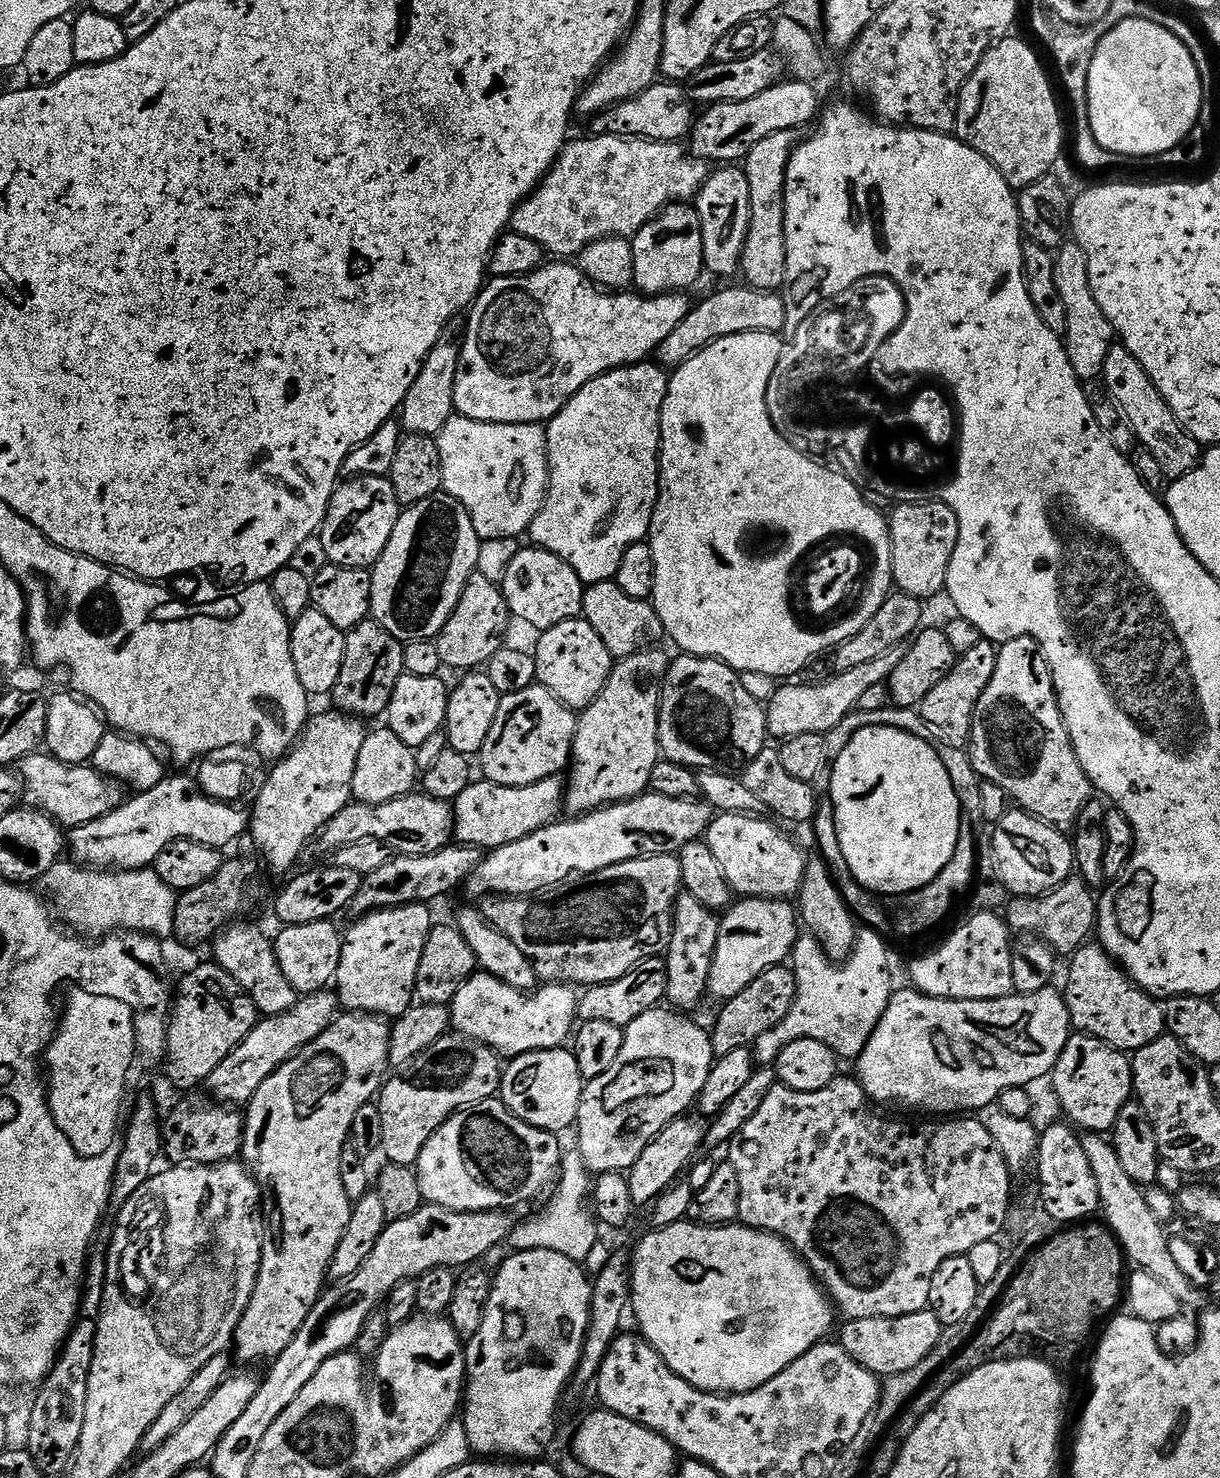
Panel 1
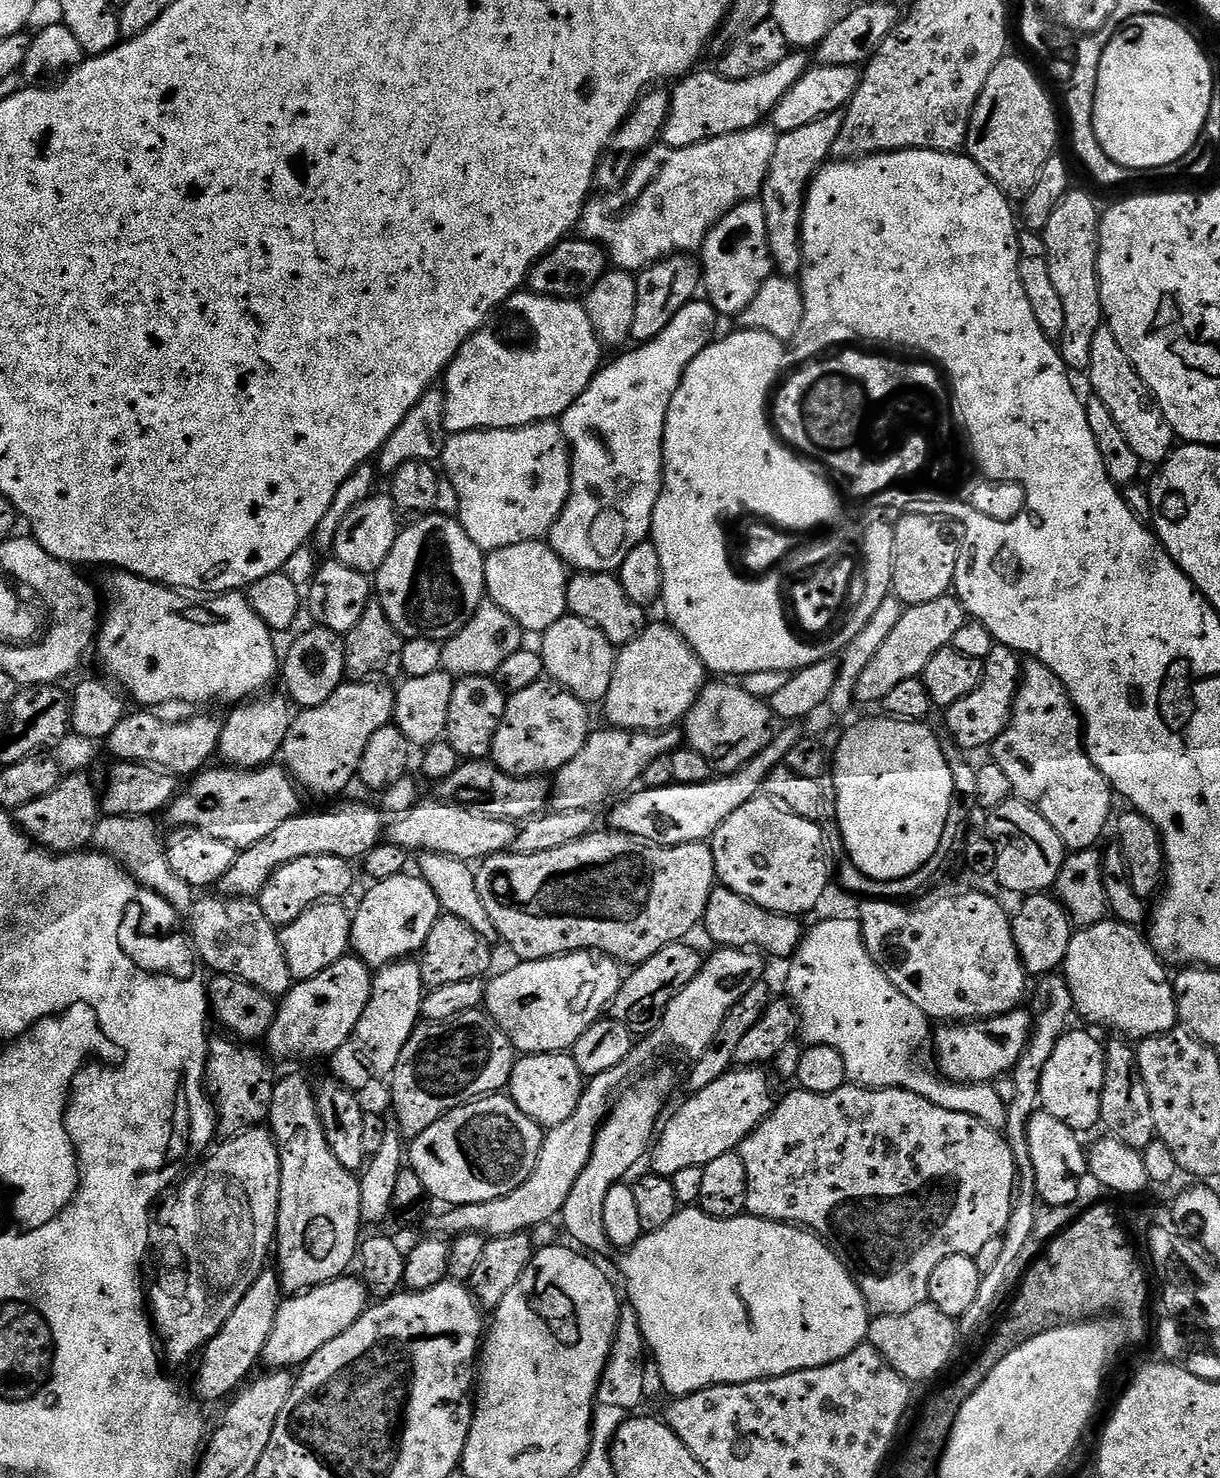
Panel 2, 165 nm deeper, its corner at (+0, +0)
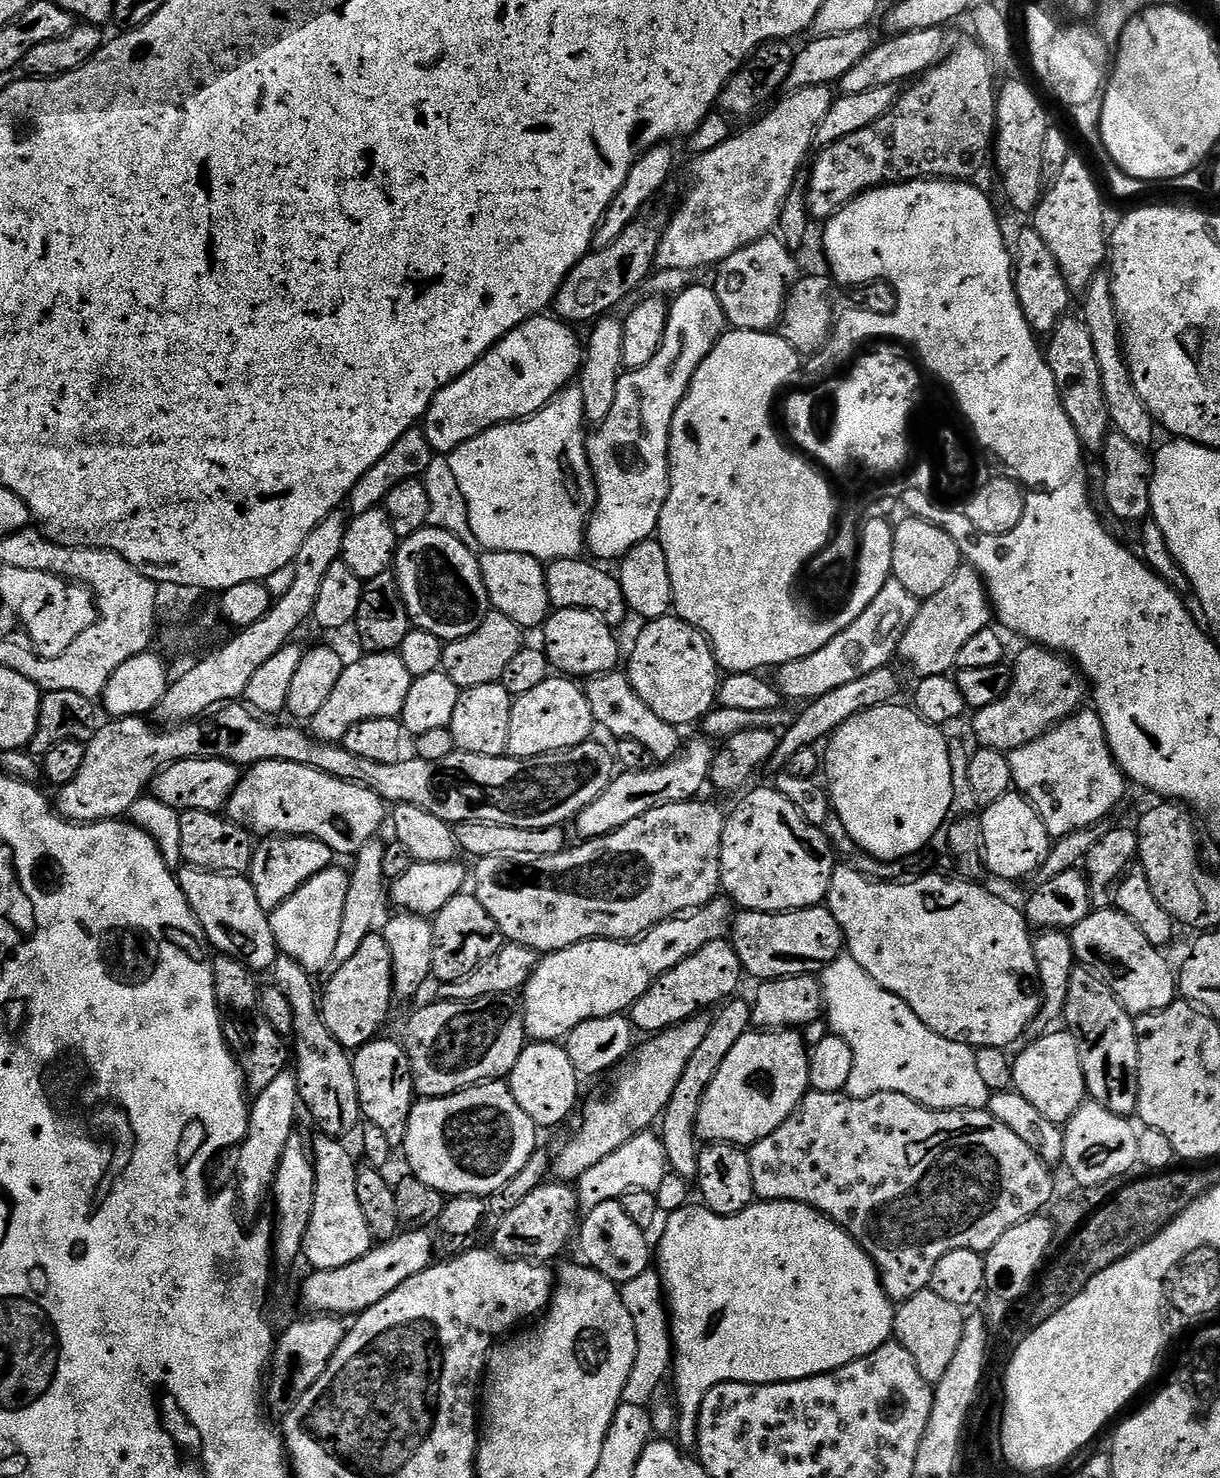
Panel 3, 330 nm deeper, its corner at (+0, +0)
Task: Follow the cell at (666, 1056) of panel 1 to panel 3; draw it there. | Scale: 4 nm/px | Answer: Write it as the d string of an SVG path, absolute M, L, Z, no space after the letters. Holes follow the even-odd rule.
M766 1200L754 1202L749 1208L733 1216L719 1216L703 1206L692 1207L682 1207L665 1219L668 1221L664 1224L660 1245L657 1248L655 1245L654 1248L654 1267L664 1283L664 1299L670 1313L674 1349L674 1395L680 1421L674 1434L677 1445L684 1450L695 1449L700 1403L715 1384L789 1384L792 1380L805 1380L811 1376L833 1372L858 1358L866 1358L866 1354L874 1354L878 1346L889 1343L893 1339L892 1327L896 1317L894 1301L886 1294L874 1262L864 1253L862 1246L858 1246L858 1242L854 1242L854 1238L846 1234L846 1230L839 1228L829 1216L823 1216L818 1209L789 1200Z

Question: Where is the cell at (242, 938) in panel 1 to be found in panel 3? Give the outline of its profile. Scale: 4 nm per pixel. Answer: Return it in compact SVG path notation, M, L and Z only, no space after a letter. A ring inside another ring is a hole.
M187 866L181 867L175 877L209 945L219 955L234 958L257 974L267 973L276 961L278 949L274 942L274 930L270 930L268 913L258 903L251 879L244 874L207 872Z

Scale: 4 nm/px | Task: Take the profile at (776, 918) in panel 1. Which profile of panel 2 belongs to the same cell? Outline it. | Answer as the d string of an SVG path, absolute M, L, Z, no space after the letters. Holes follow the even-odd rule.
M720 948L712 957L701 963L698 974L679 994L666 1006L660 1025L643 1037L644 1040L633 1047L632 1053L614 1070L606 1070L606 1074L591 1077L585 1083L584 1092L580 1095L578 1106L566 1122L547 1129L544 1141L538 1154L536 1169L510 1194L499 1200L478 1202L477 1204L457 1204L444 1210L436 1220L437 1233L448 1238L461 1236L463 1232L476 1232L480 1236L505 1236L528 1232L547 1220L561 1215L566 1198L570 1198L570 1190L574 1190L574 1182L578 1182L578 1174L586 1166L592 1153L592 1146L605 1117L608 1116L614 1097L639 1073L647 1069L656 1052L681 1052L687 1058L701 1056L714 1042L714 1034L722 1030L722 1018L730 1014L734 1002L750 990L750 986L761 983L764 972L765 957L738 948Z

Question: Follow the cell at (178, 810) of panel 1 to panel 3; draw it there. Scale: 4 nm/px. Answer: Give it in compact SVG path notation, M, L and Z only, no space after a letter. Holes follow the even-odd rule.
M267 760L251 765L241 775L234 794L228 799L226 815L247 832L253 834L261 832L259 834L261 837L313 836L318 838L318 842L326 842L326 846L330 846L330 850L337 857L352 858L362 850L362 846L366 846L381 835L380 827L386 824L386 805L378 798L378 794L366 790L360 784L342 782L330 774L322 774L298 762Z

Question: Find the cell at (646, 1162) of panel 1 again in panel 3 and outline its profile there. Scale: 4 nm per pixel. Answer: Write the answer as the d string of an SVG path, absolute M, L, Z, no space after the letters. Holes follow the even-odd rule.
M749 1030L745 1036L734 1042L734 1050L726 1054L714 1082L704 1091L702 1106L696 1119L696 1134L701 1141L714 1144L757 1144L766 1134L774 1134L790 1114L804 1101L808 1093L808 1054L801 1033L796 1030Z

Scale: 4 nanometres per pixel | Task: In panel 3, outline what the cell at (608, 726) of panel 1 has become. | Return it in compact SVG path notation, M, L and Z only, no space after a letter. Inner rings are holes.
M675 614L647 621L643 627L632 644L632 653L629 656L627 653L626 656L626 675L630 686L634 688L634 694L638 694L638 698L642 698L642 702L646 702L646 706L650 706L654 714L658 714L658 718L677 726L692 723L695 725L704 719L707 712L717 707L722 679L721 669L716 663L712 648L708 645L708 639L697 628Z

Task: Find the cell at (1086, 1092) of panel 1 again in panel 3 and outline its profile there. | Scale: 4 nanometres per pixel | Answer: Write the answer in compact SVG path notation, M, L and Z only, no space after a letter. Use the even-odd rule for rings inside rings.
M1048 1030L1037 1035L1035 1039L1033 1044L1028 1044L1020 1053L1015 1053L1012 1062L1012 1088L1018 1094L1022 1094L1022 1098L1026 1098L1030 1106L1037 1108L1046 1118L1050 1118L1050 1122L1063 1126L1086 1103L1088 1096L1088 1087L1082 1074L1082 1062L1078 1058L1078 1042L1074 1042L1072 1035L1066 1030Z

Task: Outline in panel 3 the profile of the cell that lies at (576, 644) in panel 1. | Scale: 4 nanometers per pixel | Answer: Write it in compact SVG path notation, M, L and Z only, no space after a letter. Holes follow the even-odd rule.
M557 608L549 615L548 619L542 625L542 633L544 632L544 641L542 647L544 653L548 655L548 661L552 663L553 669L557 673L563 674L569 678L591 678L600 676L604 672L617 671L619 662L622 660L622 652L620 656L620 644L616 641L613 625L594 614L590 610L582 610L581 608Z

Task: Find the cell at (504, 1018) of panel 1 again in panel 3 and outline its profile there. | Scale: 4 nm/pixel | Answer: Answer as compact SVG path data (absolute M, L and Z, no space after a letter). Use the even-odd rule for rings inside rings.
M717 898L691 912L681 912L678 916L658 922L658 926L635 940L583 940L566 950L547 953L537 963L522 989L525 1033L536 1042L560 1042L578 1026L582 1026L582 1022L627 1013L632 1004L638 1002L638 998L642 998L646 990L650 990L652 983L666 974L666 970L678 966L678 962L692 956L694 950L702 950L706 942L725 939L729 935L733 919L734 905L731 899Z

